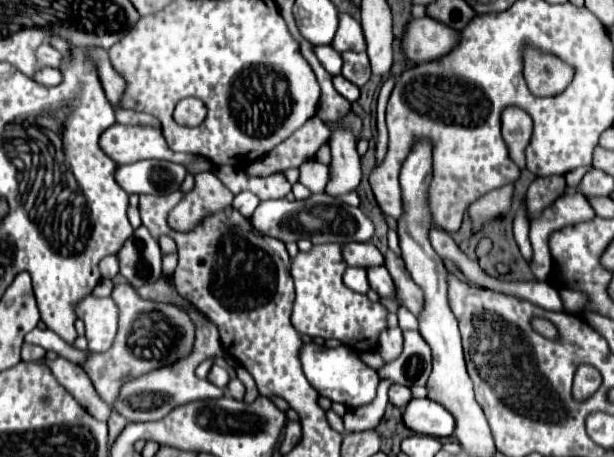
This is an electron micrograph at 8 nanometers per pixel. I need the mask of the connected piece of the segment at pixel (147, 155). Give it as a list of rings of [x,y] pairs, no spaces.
[[[114,123],[112,127],[108,127],[102,137],[100,137],[100,147],[104,149],[104,153],[108,157],[112,157],[118,165],[126,165],[126,163],[134,163],[140,159],[166,159],[166,161],[174,161],[174,163],[182,163],[192,175],[202,173],[202,171],[210,171],[212,163],[208,159],[200,159],[198,155],[182,155],[182,153],[174,153],[170,151],[170,147],[166,145],[166,139],[162,135],[162,129],[156,129],[152,125],[138,125],[138,127],[130,127],[130,125],[120,125]]]

